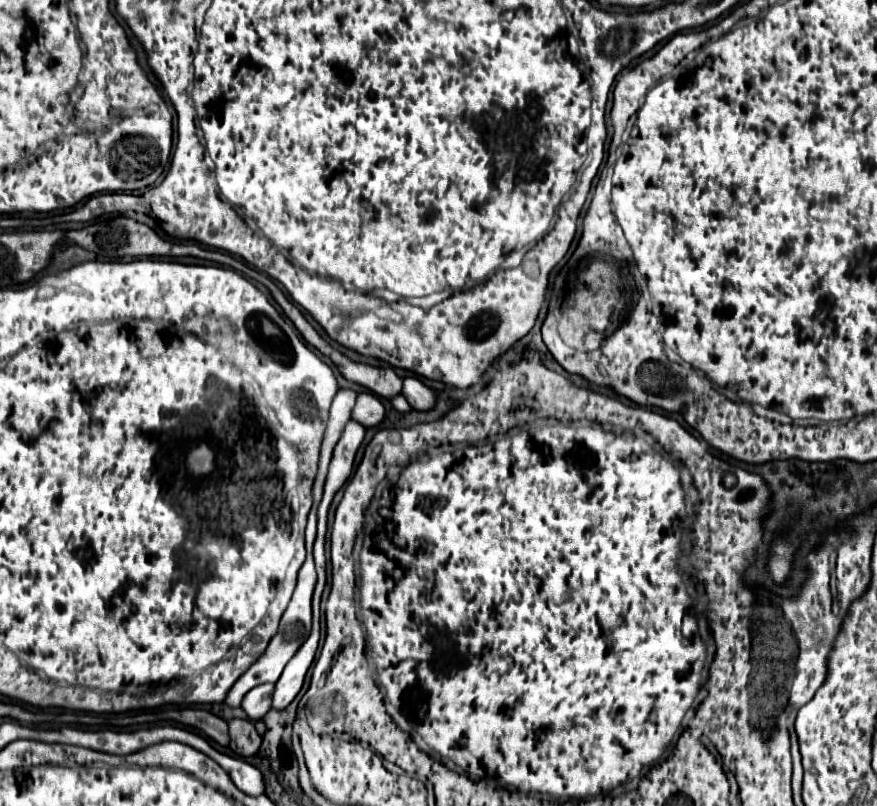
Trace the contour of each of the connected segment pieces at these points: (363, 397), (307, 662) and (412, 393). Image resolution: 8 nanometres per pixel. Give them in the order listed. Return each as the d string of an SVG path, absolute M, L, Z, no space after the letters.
M360 393L356 399L356 407L352 411L352 419L364 427L376 427L384 419L384 405L372 393Z
M312 631L310 637L306 639L306 643L302 645L302 649L298 649L296 655L290 659L290 663L286 665L282 677L276 683L274 701L272 701L274 709L288 707L294 701L294 697L300 693L300 689L304 685L304 677L314 661L318 641L320 641L320 631Z
M416 377L404 379L402 395L408 399L410 407L416 411L430 411L436 405L436 393L430 387L426 387L422 381L418 381Z

